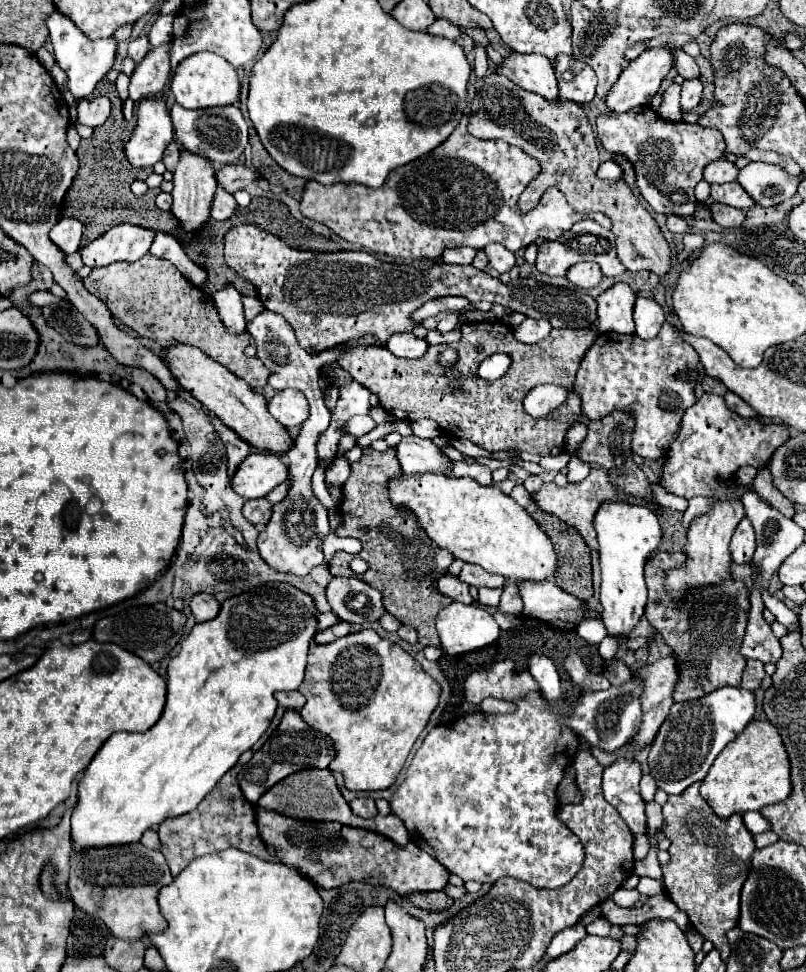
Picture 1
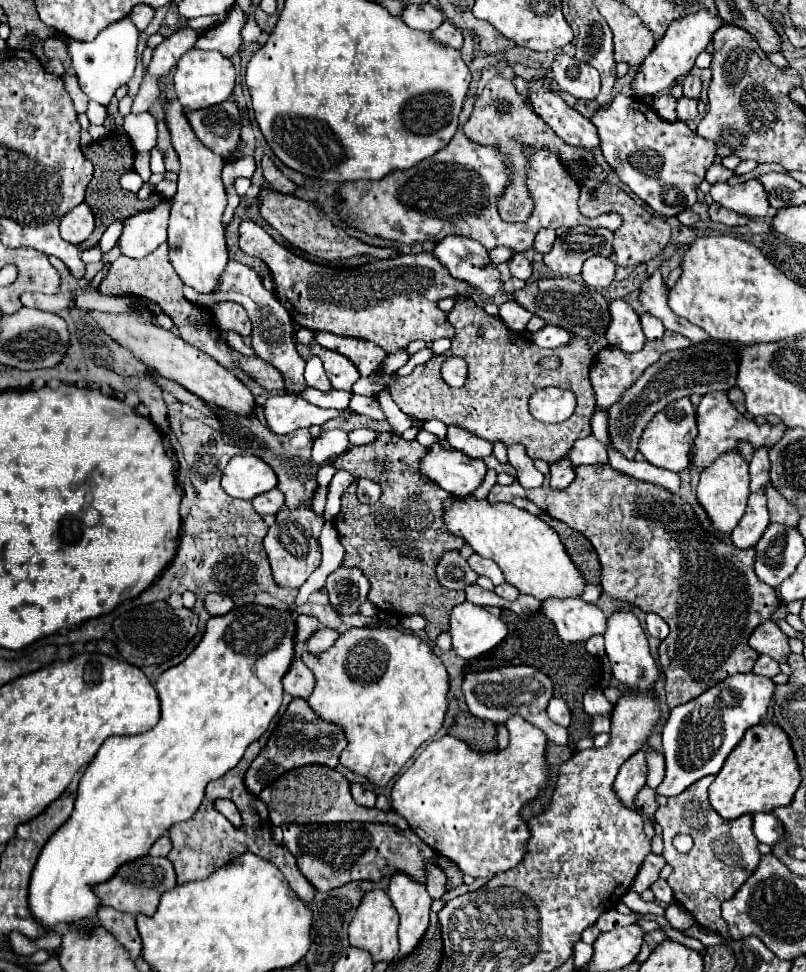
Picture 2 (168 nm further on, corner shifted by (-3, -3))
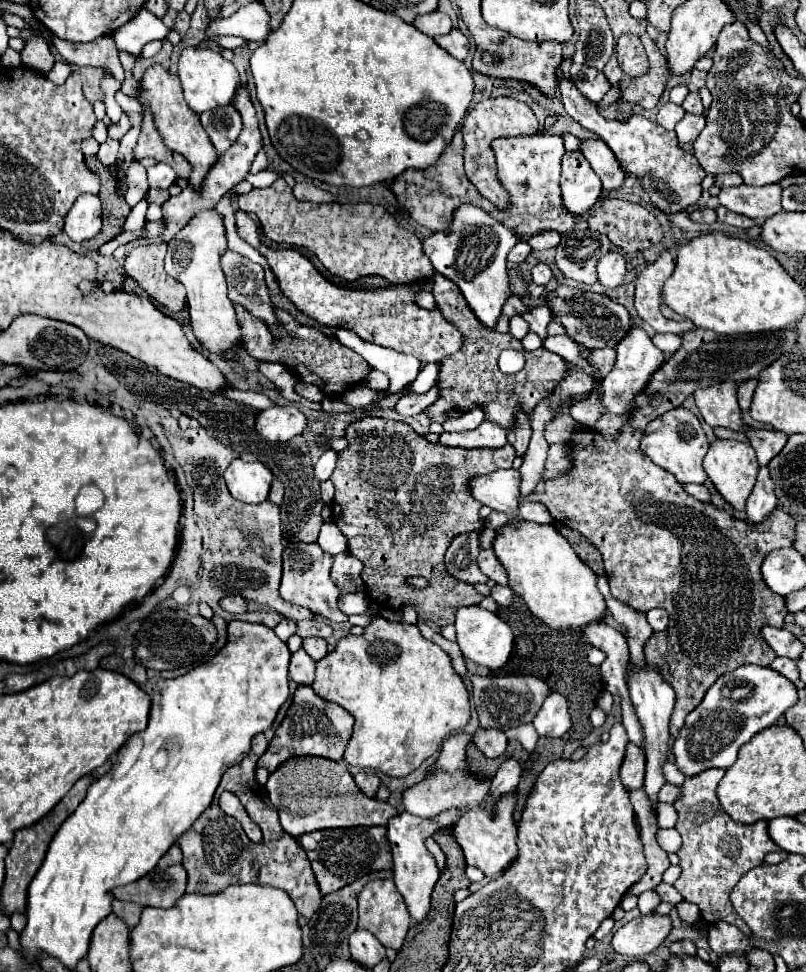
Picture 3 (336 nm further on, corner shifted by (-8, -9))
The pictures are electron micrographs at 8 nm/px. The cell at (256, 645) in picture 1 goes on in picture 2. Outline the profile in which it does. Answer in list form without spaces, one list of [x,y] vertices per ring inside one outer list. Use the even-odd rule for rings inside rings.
[[[244,605],[244,607],[236,607],[232,609],[230,613],[226,615],[218,615],[218,617],[212,617],[208,623],[206,623],[206,633],[202,637],[202,641],[198,643],[198,647],[176,667],[168,669],[166,673],[162,673],[158,679],[156,679],[156,693],[158,693],[158,699],[160,699],[160,705],[162,705],[162,715],[160,715],[160,721],[146,733],[140,733],[140,735],[124,735],[124,737],[108,737],[100,751],[96,753],[94,761],[88,765],[88,769],[84,771],[82,779],[80,779],[80,785],[78,785],[78,793],[76,793],[76,801],[74,801],[74,811],[70,815],[70,821],[60,827],[44,845],[36,865],[34,865],[34,871],[32,871],[32,877],[30,877],[30,893],[28,893],[28,905],[30,905],[30,913],[32,917],[44,925],[48,931],[56,929],[60,923],[78,923],[86,917],[94,917],[98,913],[98,907],[100,907],[100,899],[92,893],[92,887],[94,885],[100,885],[104,881],[108,881],[112,877],[114,871],[118,871],[124,863],[130,863],[134,859],[140,859],[144,855],[148,855],[152,843],[166,835],[168,829],[176,823],[182,823],[182,821],[188,821],[196,809],[200,807],[202,799],[204,799],[204,789],[210,781],[222,777],[226,771],[230,771],[232,767],[238,765],[238,761],[242,759],[246,747],[252,743],[252,741],[258,741],[260,735],[268,729],[272,717],[278,713],[280,705],[282,705],[282,677],[286,675],[286,671],[290,669],[290,663],[294,659],[294,615],[288,613],[286,609],[274,609],[274,607],[262,607],[262,605]]]

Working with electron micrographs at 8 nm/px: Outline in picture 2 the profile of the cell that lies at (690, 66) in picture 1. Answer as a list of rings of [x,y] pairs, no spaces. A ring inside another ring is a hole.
[[[686,75],[682,81],[684,87],[684,97],[692,97],[692,99],[700,99],[700,91],[702,91],[702,83],[696,75]]]

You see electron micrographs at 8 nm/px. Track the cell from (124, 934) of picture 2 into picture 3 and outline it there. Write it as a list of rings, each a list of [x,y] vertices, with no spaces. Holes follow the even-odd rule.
[[[113,899],[113,913],[115,913],[119,919],[123,919],[129,929],[135,929],[135,925],[139,923],[141,911],[143,911],[141,905],[133,905],[133,903],[125,903],[125,901]]]

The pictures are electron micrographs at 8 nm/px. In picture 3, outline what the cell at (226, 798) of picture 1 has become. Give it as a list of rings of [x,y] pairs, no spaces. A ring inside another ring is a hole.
[[[259,733],[257,737],[253,737],[249,757],[245,757],[241,765],[235,765],[225,773],[209,809],[205,809],[201,817],[191,825],[191,829],[179,837],[179,845],[183,851],[183,867],[187,871],[187,893],[219,893],[233,883],[261,883],[281,887],[287,893],[291,893],[291,899],[299,911],[299,925],[305,925],[319,909],[321,891],[313,877],[309,859],[305,857],[305,851],[301,849],[301,845],[297,845],[295,837],[281,829],[277,811],[269,805],[265,787],[255,781],[255,765],[265,751],[267,739],[263,733]],[[223,791],[235,793],[245,811],[249,813],[249,817],[261,827],[261,843],[251,843],[243,833],[241,825],[219,809],[217,799]]]

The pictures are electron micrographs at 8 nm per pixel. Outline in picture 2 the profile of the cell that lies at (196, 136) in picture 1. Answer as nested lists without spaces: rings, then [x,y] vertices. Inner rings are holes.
[[[224,101],[214,107],[186,111],[186,117],[198,139],[214,153],[226,157],[240,141],[240,113],[234,101]]]

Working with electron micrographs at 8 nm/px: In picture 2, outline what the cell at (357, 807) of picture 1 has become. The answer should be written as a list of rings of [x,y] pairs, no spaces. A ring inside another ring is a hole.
[[[352,783],[350,789],[352,789],[352,797],[356,799],[358,805],[374,807],[374,803],[376,803],[376,793],[374,793],[372,789],[366,789],[362,783]]]

